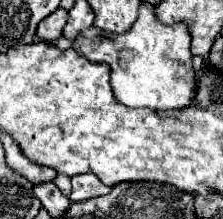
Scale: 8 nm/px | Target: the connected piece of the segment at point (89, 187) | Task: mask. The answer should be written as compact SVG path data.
M83 174L83 176L73 176L73 192L71 192L71 202L81 202L85 198L93 198L93 196L103 196L107 194L107 186L91 174Z

